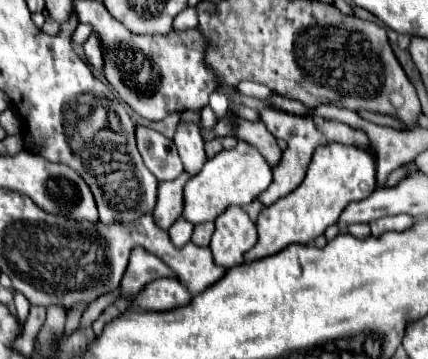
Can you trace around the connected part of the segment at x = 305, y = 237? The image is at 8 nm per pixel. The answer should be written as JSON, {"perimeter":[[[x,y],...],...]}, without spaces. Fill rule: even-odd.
{"perimeter":[[[340,143],[318,147],[314,151],[304,181],[288,197],[282,197],[274,205],[264,207],[260,211],[256,221],[258,241],[250,251],[244,253],[244,261],[250,263],[274,255],[284,247],[288,247],[290,243],[300,245],[312,243],[318,235],[324,235],[326,227],[338,221],[342,209],[350,201],[366,199],[374,189],[376,189],[376,161],[372,159],[370,153]]]}

